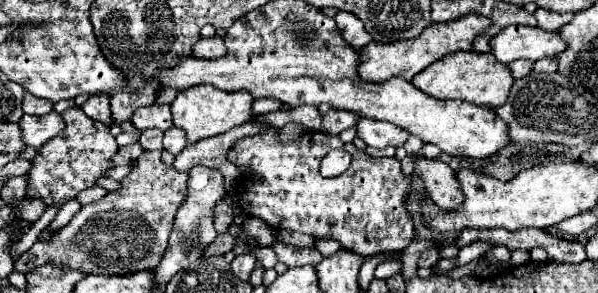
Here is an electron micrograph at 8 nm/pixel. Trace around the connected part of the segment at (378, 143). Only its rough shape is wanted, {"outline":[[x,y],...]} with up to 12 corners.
{"outline":[[360,118],[358,138],[368,146],[402,146],[408,132]]}

